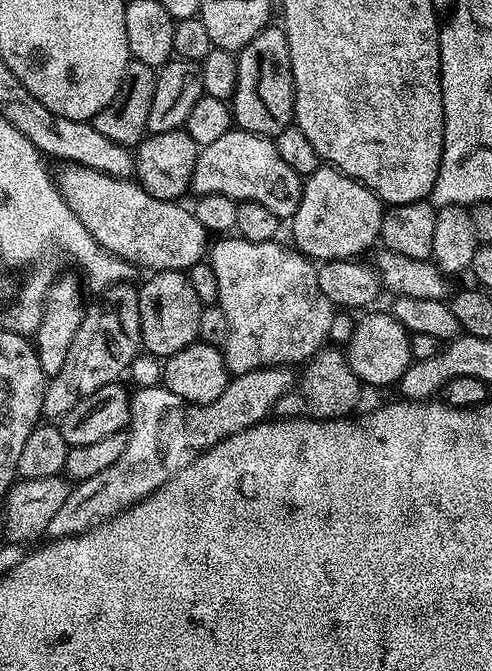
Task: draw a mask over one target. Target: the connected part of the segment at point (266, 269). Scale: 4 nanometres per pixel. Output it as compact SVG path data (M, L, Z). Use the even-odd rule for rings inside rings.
M224 236L217 240L220 241L217 243L215 241L211 245L208 254L208 262L215 272L215 278L218 279L219 298L217 300L217 305L224 310L224 314L226 314L226 319L228 320L229 336L226 338L222 351L225 366L228 368L229 373L232 376L237 376L238 374L246 374L250 370L258 370L259 368L267 367L278 368L281 366L292 366L295 365L294 362L300 364L311 359L312 356L325 345L330 325L336 313L335 305L332 305L332 303L329 302L329 299L322 293L322 288L318 285L317 267L315 266L315 263L293 247L290 247L289 245L287 245L288 247L282 246L278 244L279 242L274 240L262 243L252 243L239 236Z

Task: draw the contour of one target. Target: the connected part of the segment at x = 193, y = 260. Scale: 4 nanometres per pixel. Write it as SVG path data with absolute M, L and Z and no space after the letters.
M79 166L71 171L72 177L62 184L64 200L106 251L137 269L148 268L152 272L179 272L205 259L210 233L192 210L183 208L183 203L154 198L128 178L107 176Z

